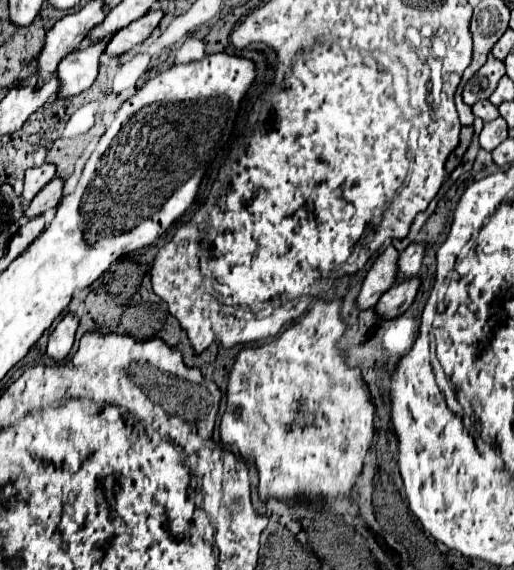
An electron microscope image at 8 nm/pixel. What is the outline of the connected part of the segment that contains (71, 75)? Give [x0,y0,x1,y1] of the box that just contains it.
[57,37,111,97]

